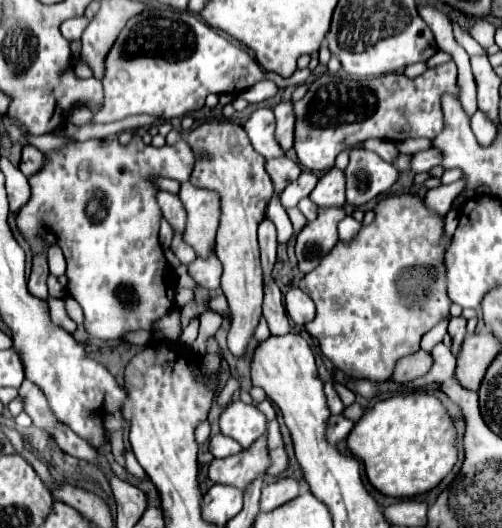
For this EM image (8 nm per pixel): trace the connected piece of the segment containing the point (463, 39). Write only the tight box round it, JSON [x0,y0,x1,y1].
[454,27,486,55]

